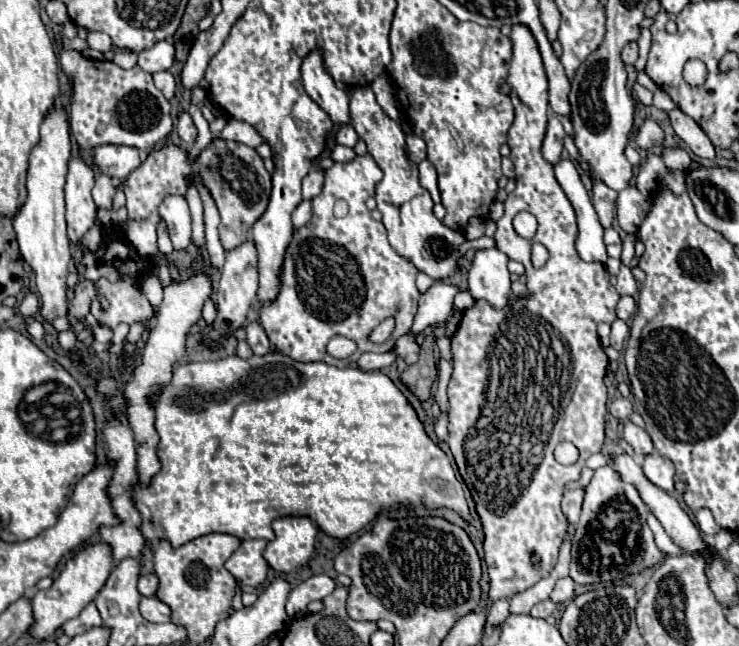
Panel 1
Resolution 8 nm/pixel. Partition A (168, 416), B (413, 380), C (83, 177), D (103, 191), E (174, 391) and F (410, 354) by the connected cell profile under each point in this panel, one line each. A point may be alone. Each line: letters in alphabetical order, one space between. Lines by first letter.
A E
B
C
D
F

